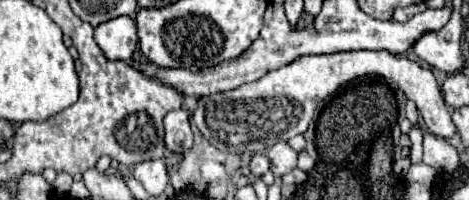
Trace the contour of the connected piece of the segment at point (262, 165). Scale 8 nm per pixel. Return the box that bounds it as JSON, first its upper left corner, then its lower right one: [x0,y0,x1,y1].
[251,154,269,176]

